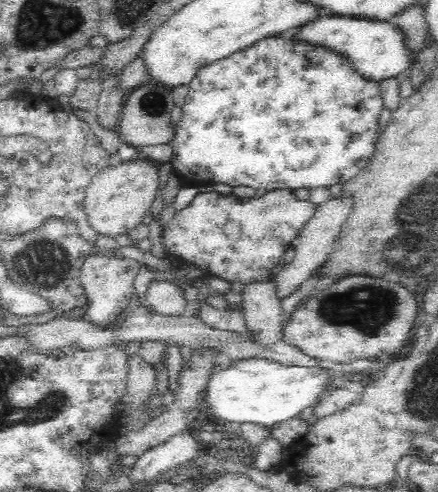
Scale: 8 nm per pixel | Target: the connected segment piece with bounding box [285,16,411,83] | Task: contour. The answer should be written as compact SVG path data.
M318 16L285 36L290 39L291 44L310 44L312 48L322 46L327 52L334 52L369 82L380 83L386 79L397 78L407 70L411 62L411 56L405 48L404 36L392 22Z

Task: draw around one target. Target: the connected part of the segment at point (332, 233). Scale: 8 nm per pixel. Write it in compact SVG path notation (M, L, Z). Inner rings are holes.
M342 193L339 198L330 198L317 206L312 218L302 227L300 234L293 242L295 255L292 262L287 267L280 269L272 280L274 282L274 293L276 293L280 302L282 298L288 298L290 294L294 294L300 288L300 284L305 283L310 276L314 275L316 270L320 270L327 262L333 251L334 240L339 236L345 220L351 213L353 203L354 195Z

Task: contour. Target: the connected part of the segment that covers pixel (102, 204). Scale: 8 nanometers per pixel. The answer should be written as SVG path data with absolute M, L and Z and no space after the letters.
M145 160L122 161L117 166L103 168L94 174L83 203L88 224L102 236L115 238L147 220L150 206L159 191L160 170Z

